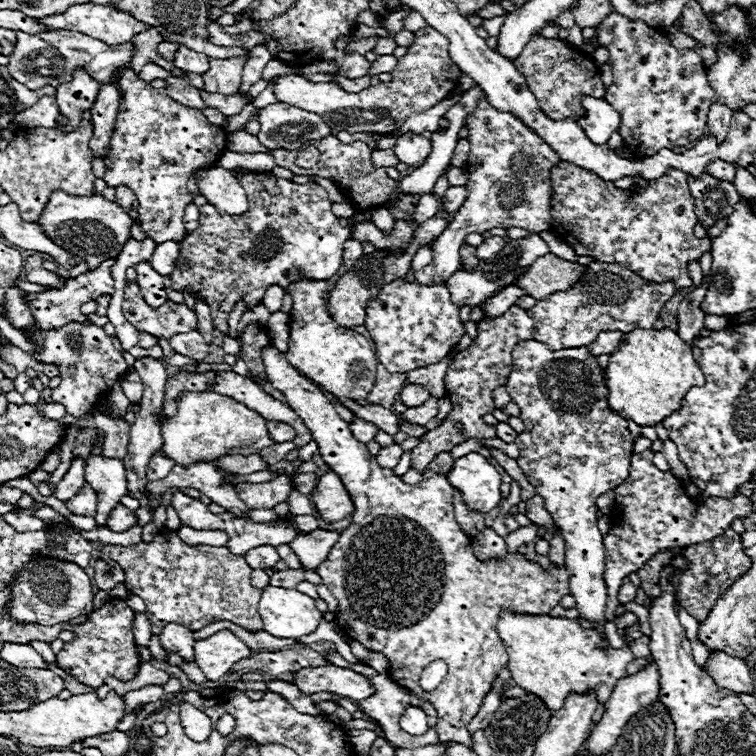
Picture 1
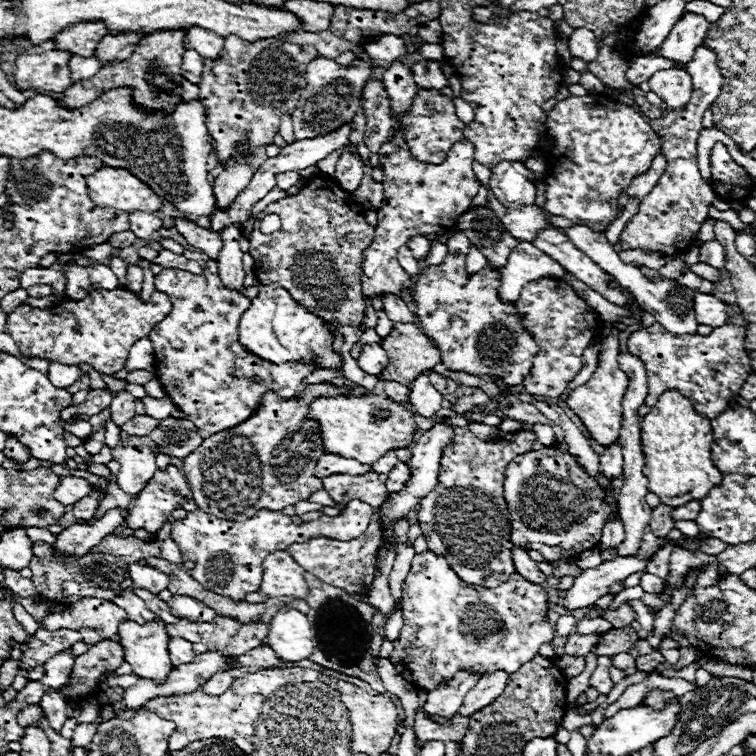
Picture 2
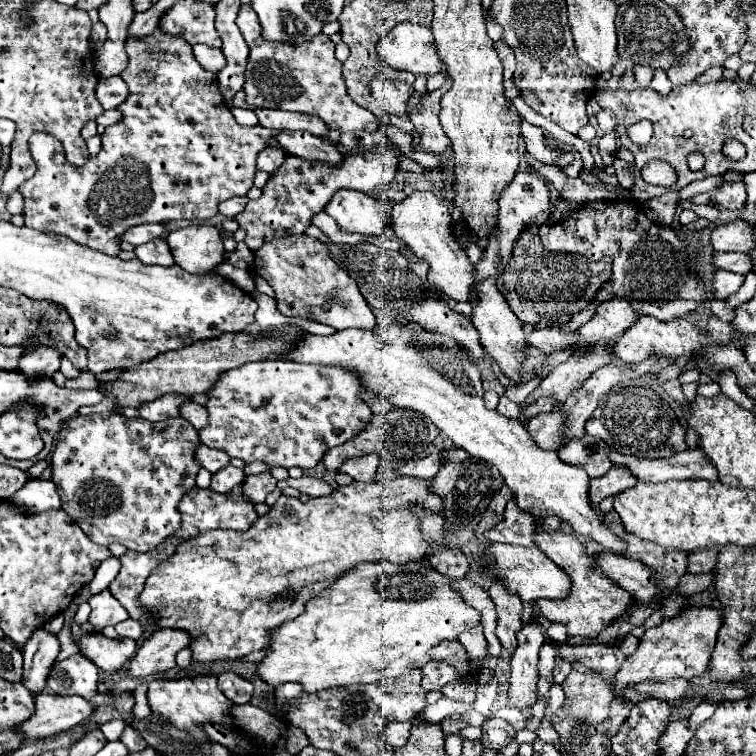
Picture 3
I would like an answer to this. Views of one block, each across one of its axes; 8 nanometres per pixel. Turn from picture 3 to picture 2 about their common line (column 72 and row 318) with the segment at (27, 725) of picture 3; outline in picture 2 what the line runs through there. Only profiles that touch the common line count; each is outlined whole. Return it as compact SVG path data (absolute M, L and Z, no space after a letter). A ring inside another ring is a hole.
M696 292L694 312L696 312L698 324L706 324L712 328L726 324L726 304L720 302L716 296Z

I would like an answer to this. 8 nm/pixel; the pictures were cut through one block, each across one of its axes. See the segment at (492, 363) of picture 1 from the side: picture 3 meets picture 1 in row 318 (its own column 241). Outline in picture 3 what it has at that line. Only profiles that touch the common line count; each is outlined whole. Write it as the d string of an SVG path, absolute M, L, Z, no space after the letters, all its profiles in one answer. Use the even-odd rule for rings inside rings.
M242 484L236 486L234 490L230 490L228 494L216 494L216 492L212 492L210 488L208 488L208 490L192 488L192 490L190 490L188 494L184 494L184 498L180 500L178 512L182 515L182 525L174 535L196 536L199 532L214 529L244 532L244 530L248 530L248 528L254 524L254 520L258 518L258 514L254 516L254 504L242 494Z

